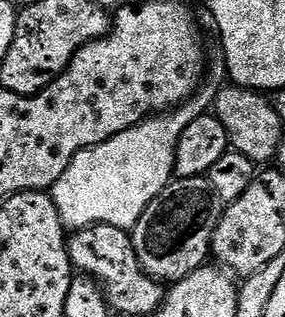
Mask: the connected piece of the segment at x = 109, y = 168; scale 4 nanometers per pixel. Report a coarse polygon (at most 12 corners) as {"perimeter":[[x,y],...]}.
{"perimeter":[[226,61],[174,111],[76,153],[49,191],[64,226],[134,229],[172,181]]}

